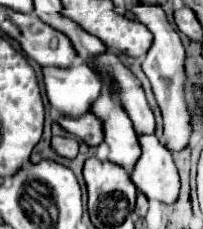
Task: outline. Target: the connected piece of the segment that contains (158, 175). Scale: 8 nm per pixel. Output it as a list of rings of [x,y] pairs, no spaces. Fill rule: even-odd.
[[[139,135],[141,157],[131,171],[131,181],[149,201],[175,203],[179,195],[179,173],[171,153],[159,145],[155,135]]]

